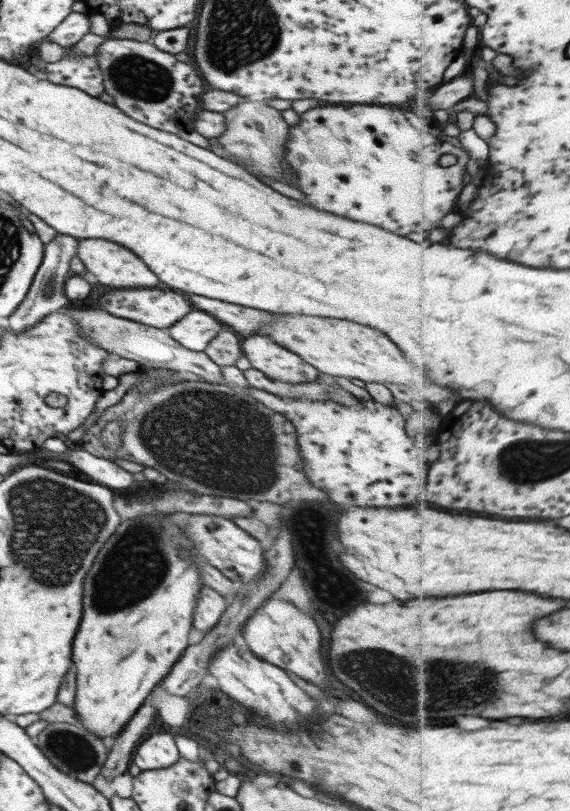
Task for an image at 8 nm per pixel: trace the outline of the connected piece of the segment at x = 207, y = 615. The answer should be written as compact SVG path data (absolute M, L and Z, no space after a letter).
M199 587L196 607L192 614L192 626L195 630L209 631L224 614L228 607L221 595L211 588Z

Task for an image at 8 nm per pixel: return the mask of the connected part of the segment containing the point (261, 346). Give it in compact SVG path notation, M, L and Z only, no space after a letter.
M244 336L240 344L242 355L254 369L264 372L270 379L306 383L317 378L316 368L307 364L300 356L283 348L266 336Z

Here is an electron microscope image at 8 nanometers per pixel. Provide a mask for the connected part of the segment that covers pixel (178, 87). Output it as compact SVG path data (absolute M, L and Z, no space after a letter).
M109 38L97 47L93 58L97 59L97 68L101 70L104 92L111 96L113 106L120 112L141 124L149 124L151 128L161 129L163 132L174 135L185 130L192 130L193 119L200 112L199 101L201 101L202 93L208 89L195 68L179 62L173 54L157 50L149 41Z

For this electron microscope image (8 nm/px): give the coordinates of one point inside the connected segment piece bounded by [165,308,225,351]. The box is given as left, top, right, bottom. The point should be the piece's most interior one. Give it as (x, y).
(196, 328)

